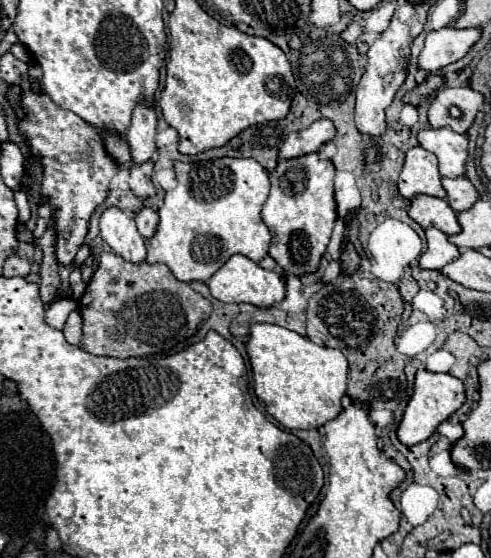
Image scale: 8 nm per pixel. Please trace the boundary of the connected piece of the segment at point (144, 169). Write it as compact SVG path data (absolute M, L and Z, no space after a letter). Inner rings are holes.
M152 162L140 164L140 166L132 166L130 168L130 190L138 196L138 198L150 198L156 194L156 186L152 184Z

